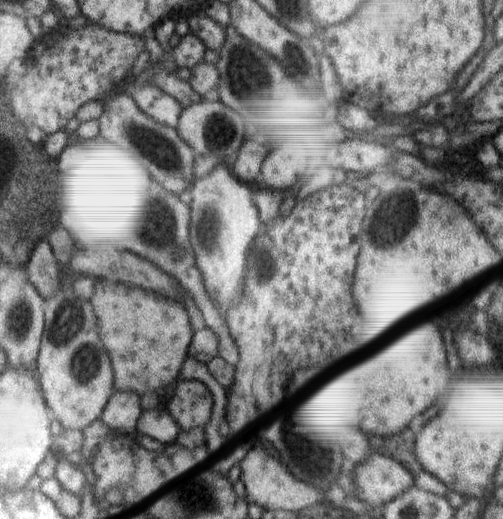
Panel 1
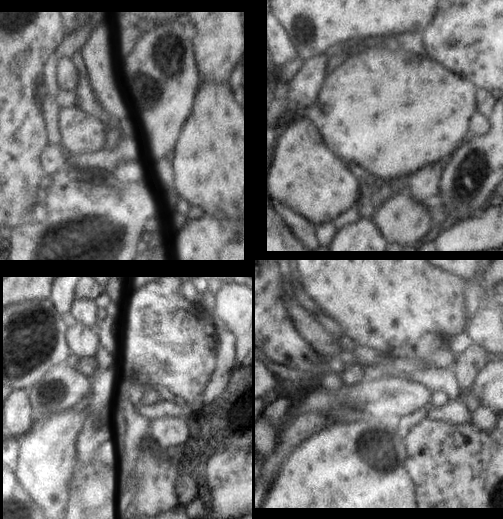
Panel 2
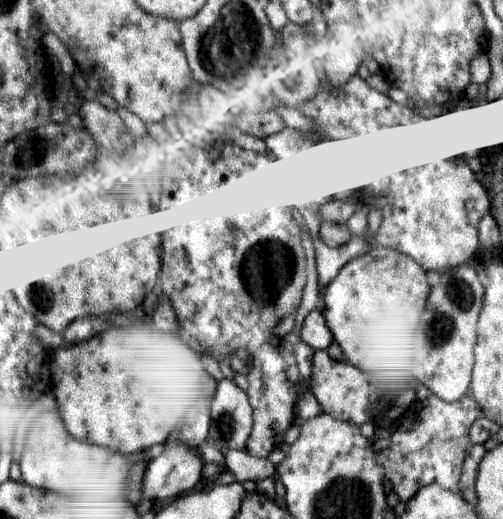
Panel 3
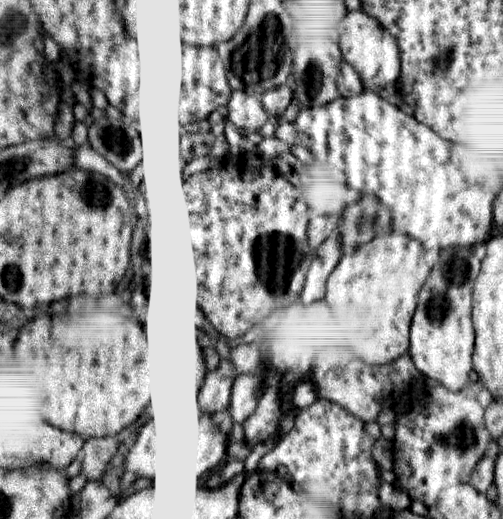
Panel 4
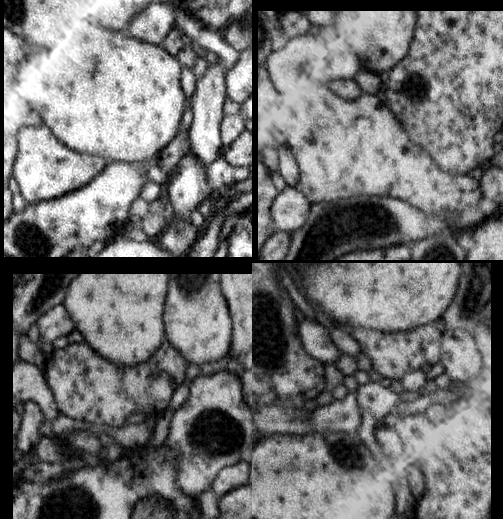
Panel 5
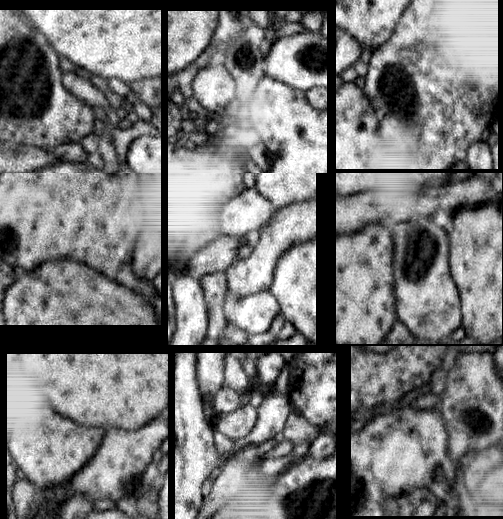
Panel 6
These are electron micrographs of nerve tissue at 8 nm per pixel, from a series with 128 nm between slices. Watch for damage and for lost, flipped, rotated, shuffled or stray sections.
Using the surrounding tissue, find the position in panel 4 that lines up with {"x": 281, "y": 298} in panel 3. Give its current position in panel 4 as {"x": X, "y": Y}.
{"x": 289, "y": 288}

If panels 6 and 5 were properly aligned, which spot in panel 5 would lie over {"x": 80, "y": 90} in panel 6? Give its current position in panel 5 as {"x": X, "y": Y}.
{"x": 321, "y": 350}

